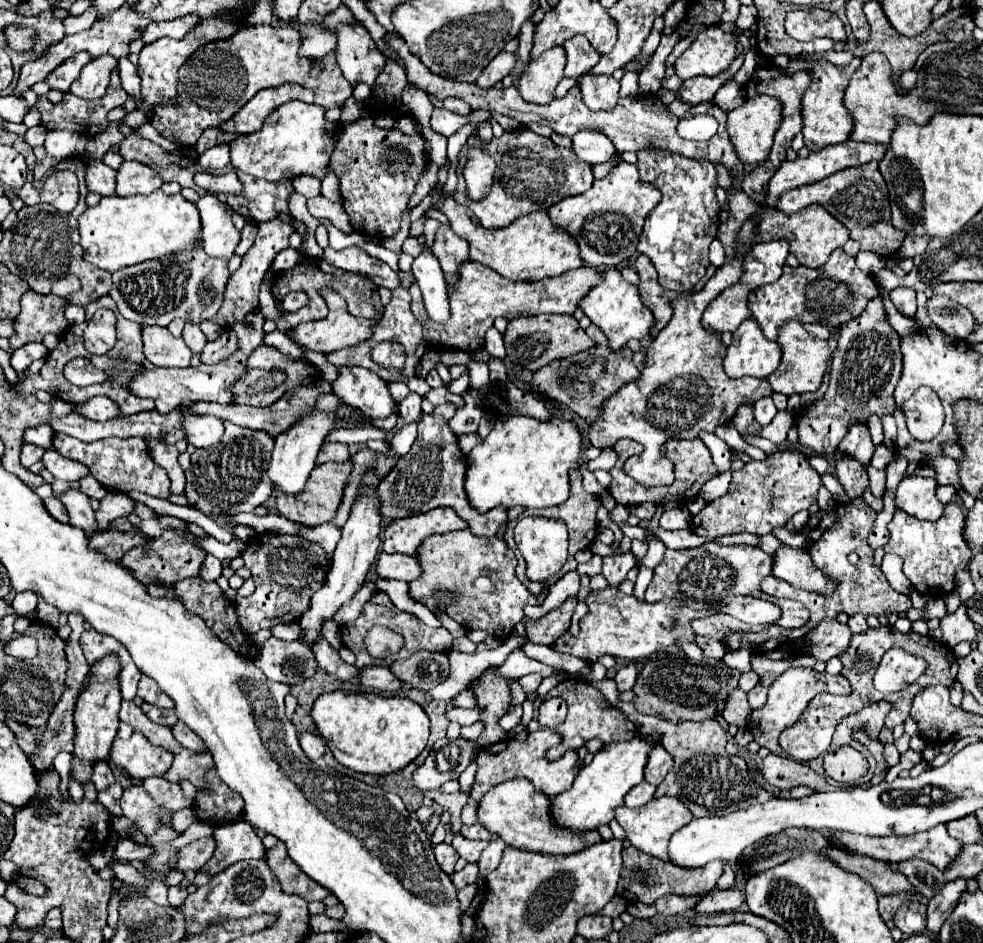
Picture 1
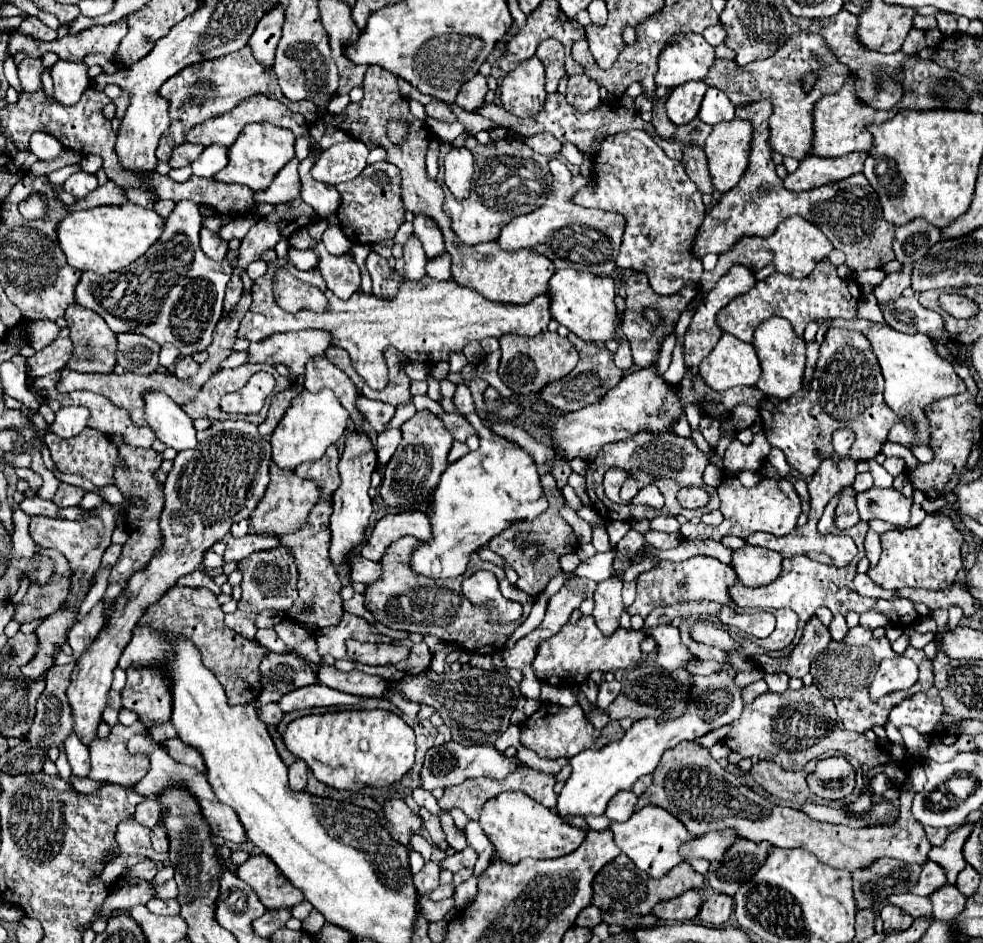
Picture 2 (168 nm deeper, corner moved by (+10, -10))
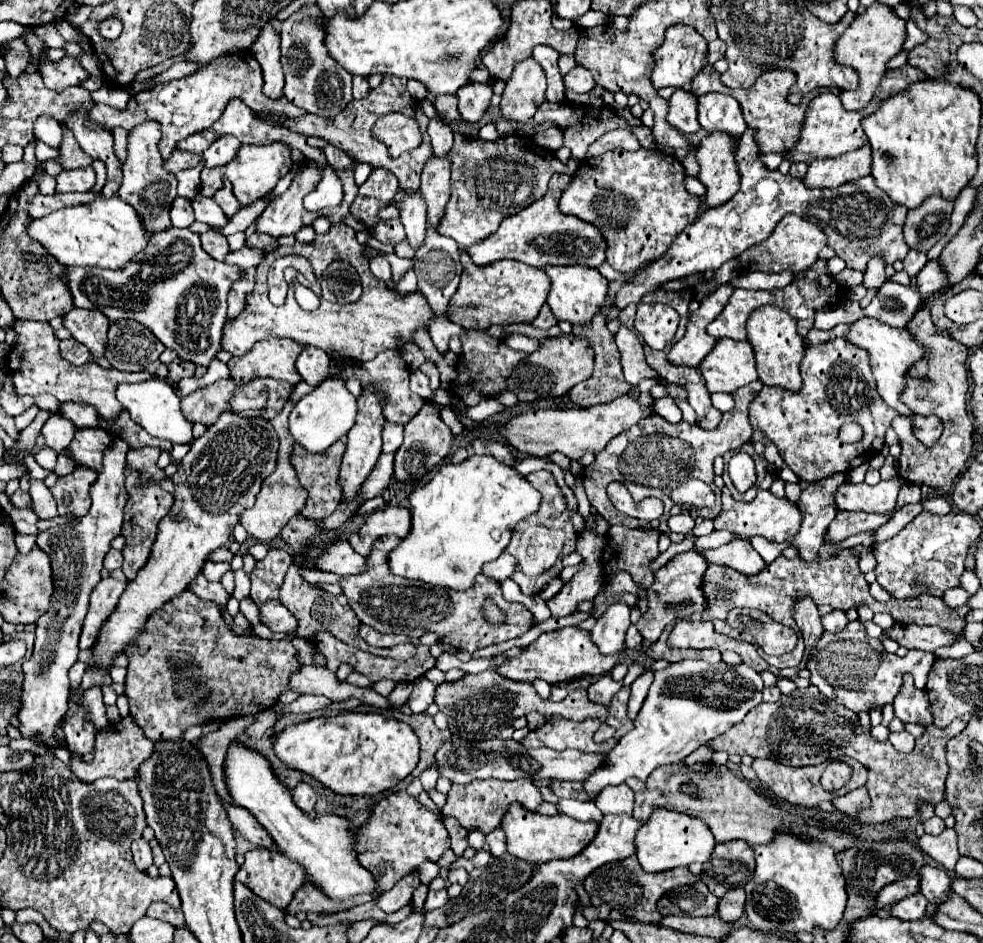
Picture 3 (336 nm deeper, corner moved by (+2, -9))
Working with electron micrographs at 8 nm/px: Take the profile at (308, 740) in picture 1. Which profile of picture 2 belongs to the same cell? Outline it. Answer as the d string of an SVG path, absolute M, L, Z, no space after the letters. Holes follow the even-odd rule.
M296 761L296 763L290 767L288 777L290 777L290 787L292 787L292 791L304 791L304 789L306 789L306 775L308 775L306 763Z

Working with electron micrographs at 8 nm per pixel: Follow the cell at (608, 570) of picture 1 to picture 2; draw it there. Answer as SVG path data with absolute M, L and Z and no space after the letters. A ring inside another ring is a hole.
M610 577L606 581L600 581L594 593L596 607L592 617L604 635L612 635L620 625L620 615L624 611L624 601L620 591L622 591L622 581Z

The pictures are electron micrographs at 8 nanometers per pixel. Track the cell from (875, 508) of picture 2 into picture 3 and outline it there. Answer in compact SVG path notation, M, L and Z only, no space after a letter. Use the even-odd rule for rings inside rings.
M900 478L882 480L876 486L868 484L842 484L836 492L836 506L840 510L862 510L872 514L888 514L896 512L896 498L902 486Z

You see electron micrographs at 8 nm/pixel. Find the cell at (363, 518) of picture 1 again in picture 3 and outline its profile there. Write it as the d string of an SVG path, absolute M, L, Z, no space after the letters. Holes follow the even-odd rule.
M364 388L362 396L358 398L358 416L356 416L356 424L354 428L348 432L348 444L346 444L346 452L342 458L342 466L340 466L340 486L342 486L342 502L346 500L356 500L362 492L362 484L366 480L366 476L370 476L374 464L378 462L378 456L382 454L382 424L384 424L384 416L382 416L382 406L380 406L380 398L376 394L374 388Z

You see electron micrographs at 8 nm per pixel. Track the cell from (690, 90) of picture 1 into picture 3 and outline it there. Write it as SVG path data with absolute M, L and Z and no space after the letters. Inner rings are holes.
M678 88L668 102L670 102L668 122L674 128L678 128L682 134L692 134L692 132L700 130L700 124L698 124L698 98L696 98L694 92Z

